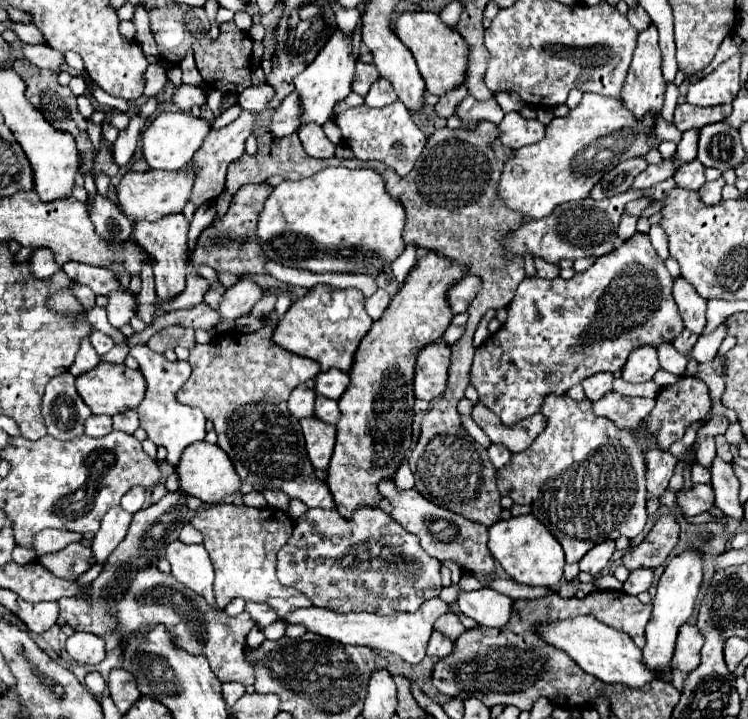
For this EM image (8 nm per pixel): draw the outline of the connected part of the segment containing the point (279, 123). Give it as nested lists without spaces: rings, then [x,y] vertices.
[[[290,93],[282,105],[276,109],[270,121],[270,133],[274,137],[286,137],[294,133],[302,123],[302,105],[298,101],[298,93]]]

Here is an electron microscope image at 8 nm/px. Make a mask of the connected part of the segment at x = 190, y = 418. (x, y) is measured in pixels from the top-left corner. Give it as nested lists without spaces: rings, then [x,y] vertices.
[[[130,345],[128,353],[138,361],[140,371],[146,377],[146,383],[148,383],[146,395],[144,395],[142,403],[136,407],[136,413],[140,417],[140,427],[148,433],[148,439],[152,443],[162,445],[162,447],[168,449],[166,461],[170,465],[178,465],[182,451],[188,445],[192,445],[196,441],[202,441],[204,435],[206,435],[206,431],[204,431],[204,423],[206,423],[204,413],[198,407],[180,403],[178,397],[176,397],[178,389],[190,377],[190,363],[188,361],[168,361],[164,355],[158,355],[154,351],[150,351],[148,345]]]

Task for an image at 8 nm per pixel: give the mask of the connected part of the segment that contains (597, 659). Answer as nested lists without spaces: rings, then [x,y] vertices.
[[[590,615],[572,617],[560,623],[548,623],[540,625],[540,635],[558,649],[566,651],[586,673],[594,675],[602,683],[620,683],[626,687],[642,689],[644,685],[652,683],[652,679],[658,679],[658,671],[650,669],[642,659],[642,649],[632,641],[630,635],[616,631],[604,623],[598,623]]]

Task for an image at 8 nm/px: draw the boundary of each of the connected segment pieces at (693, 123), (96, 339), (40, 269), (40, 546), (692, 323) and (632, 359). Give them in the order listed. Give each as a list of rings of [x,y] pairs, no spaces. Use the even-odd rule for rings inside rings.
[[[682,103],[676,107],[674,113],[674,125],[680,131],[694,129],[694,127],[704,127],[708,123],[718,123],[724,121],[732,113],[730,105],[714,105],[714,107],[694,107],[690,103]]]
[[[94,331],[94,333],[90,335],[90,341],[92,341],[92,347],[96,349],[98,355],[106,355],[106,353],[114,347],[112,337],[108,337],[108,335],[100,333],[100,331]]]
[[[36,249],[30,257],[30,263],[32,263],[34,277],[38,277],[38,279],[48,279],[54,273],[62,271],[54,259],[54,253],[50,253],[50,249]]]
[[[44,529],[42,533],[38,533],[36,537],[36,543],[34,543],[34,551],[38,555],[44,555],[44,553],[54,553],[54,551],[60,551],[62,547],[74,543],[74,541],[80,541],[82,535],[80,533],[74,533],[74,531],[62,531],[62,529]]]
[[[684,277],[674,279],[672,293],[674,293],[674,299],[678,303],[678,309],[680,309],[680,315],[684,319],[686,329],[700,335],[704,325],[706,325],[706,301],[694,291],[690,281],[686,281]]]
[[[642,345],[630,353],[626,365],[622,367],[622,377],[628,383],[644,383],[650,381],[658,369],[660,369],[660,361],[656,347]]]

